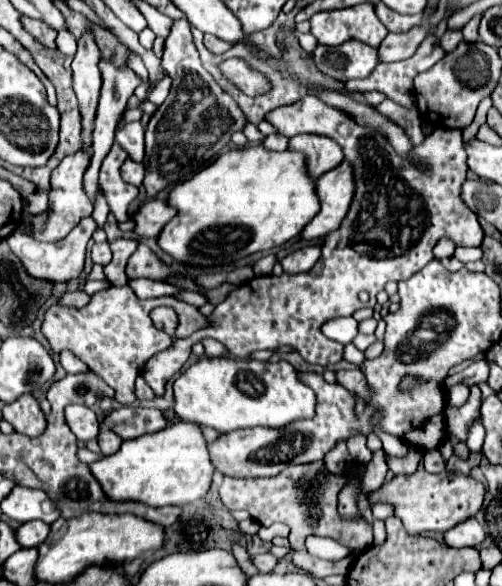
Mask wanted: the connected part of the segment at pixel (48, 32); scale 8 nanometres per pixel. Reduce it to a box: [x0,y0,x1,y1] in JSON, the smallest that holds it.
[22,18,58,48]

